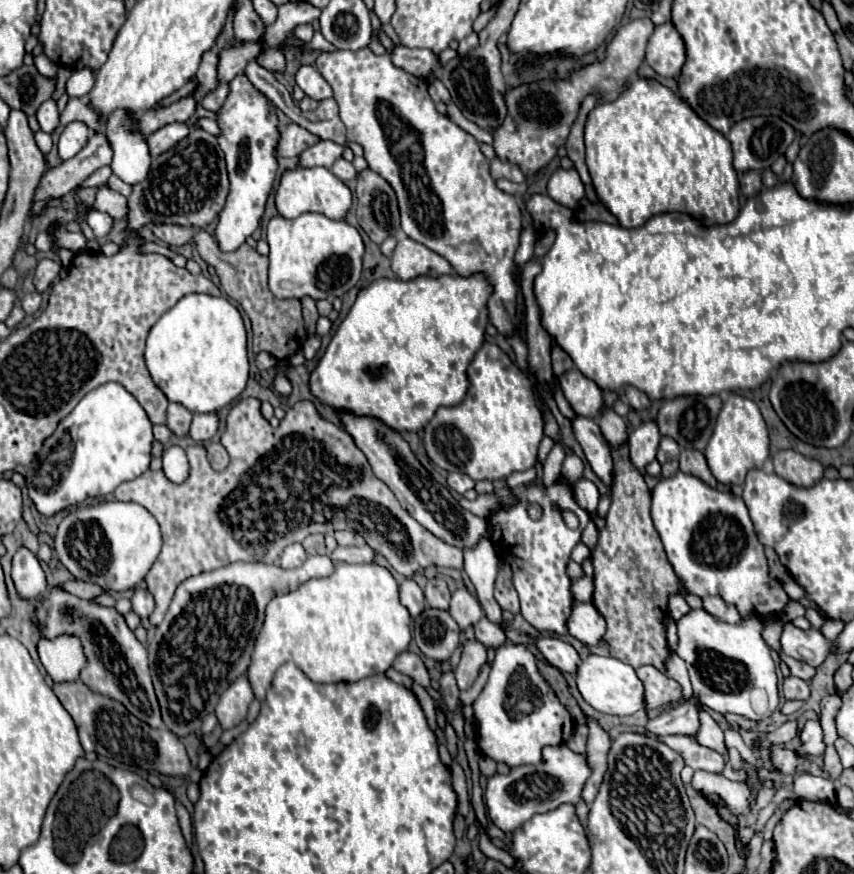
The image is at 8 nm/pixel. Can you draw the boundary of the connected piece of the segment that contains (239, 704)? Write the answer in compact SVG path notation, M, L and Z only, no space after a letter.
M242 674L220 696L220 702L216 706L216 716L218 716L220 726L224 730L228 730L228 728L234 728L236 724L240 724L246 718L246 710L248 710L248 706L250 706L252 700L254 700L252 686L248 682L248 676Z

